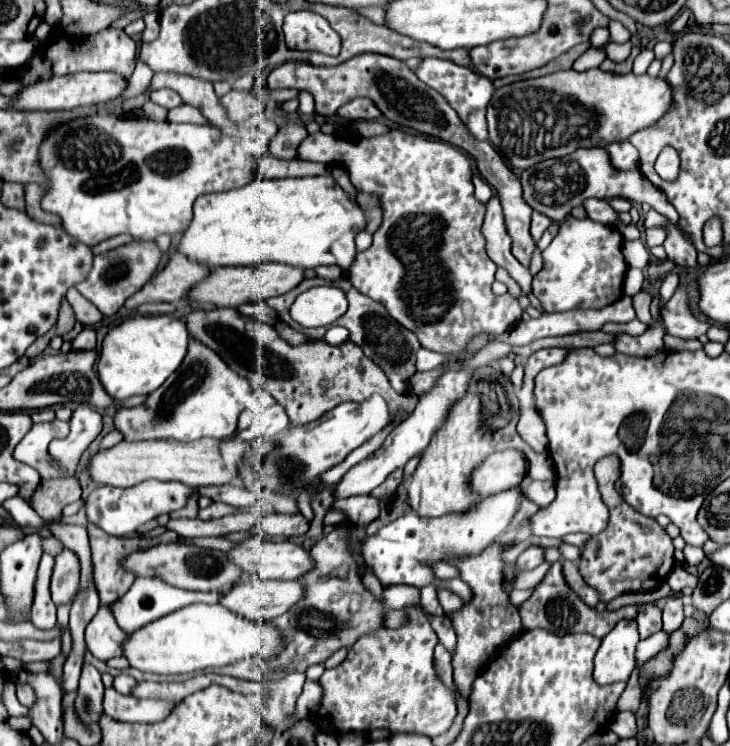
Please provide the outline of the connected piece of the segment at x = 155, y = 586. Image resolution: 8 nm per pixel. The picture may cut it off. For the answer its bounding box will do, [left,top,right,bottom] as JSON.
[108,577,220,633]

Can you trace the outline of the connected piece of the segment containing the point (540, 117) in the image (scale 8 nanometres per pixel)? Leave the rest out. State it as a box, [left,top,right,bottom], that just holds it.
[488,69,672,169]

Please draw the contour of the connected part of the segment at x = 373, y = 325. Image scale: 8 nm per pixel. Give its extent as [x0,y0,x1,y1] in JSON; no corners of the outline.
[330,277,420,393]

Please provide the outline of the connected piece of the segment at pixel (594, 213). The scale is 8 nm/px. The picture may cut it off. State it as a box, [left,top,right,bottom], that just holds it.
[582,199,616,225]

